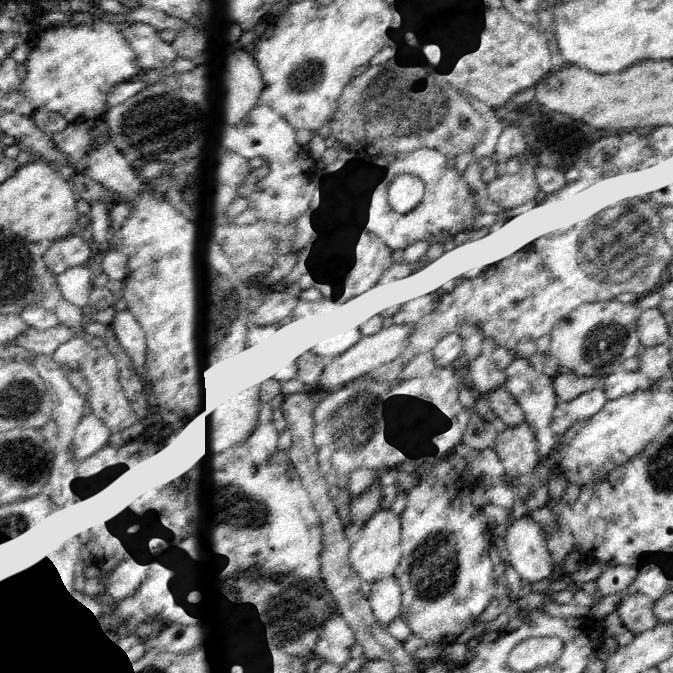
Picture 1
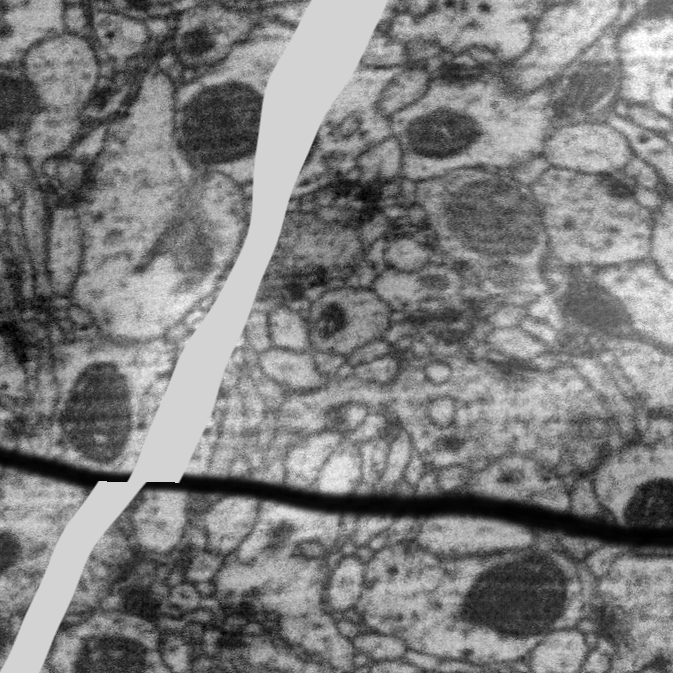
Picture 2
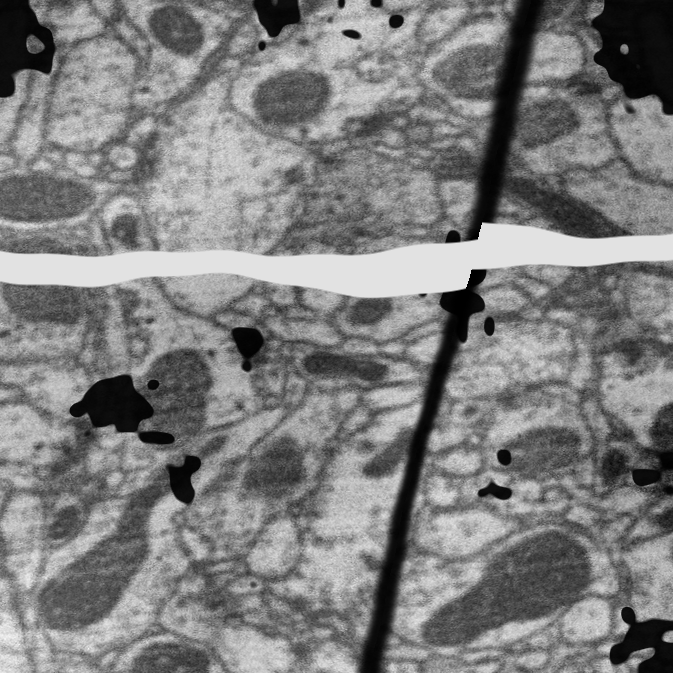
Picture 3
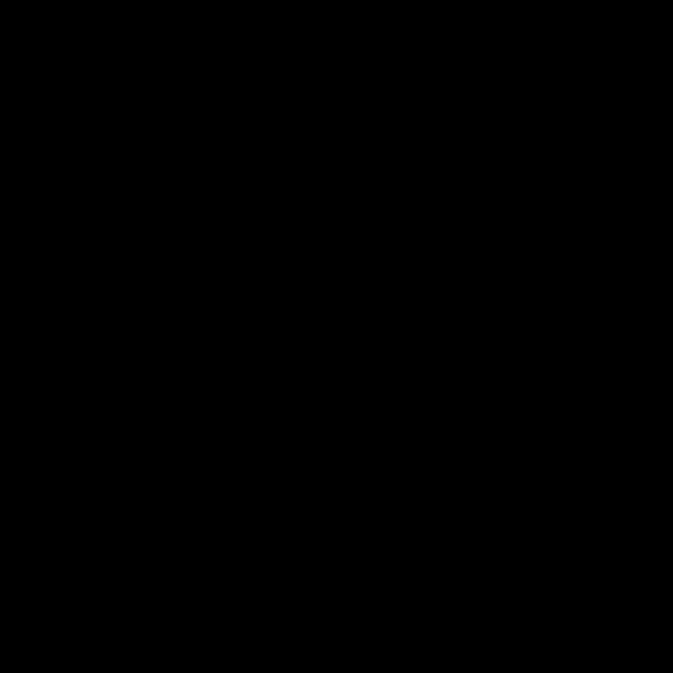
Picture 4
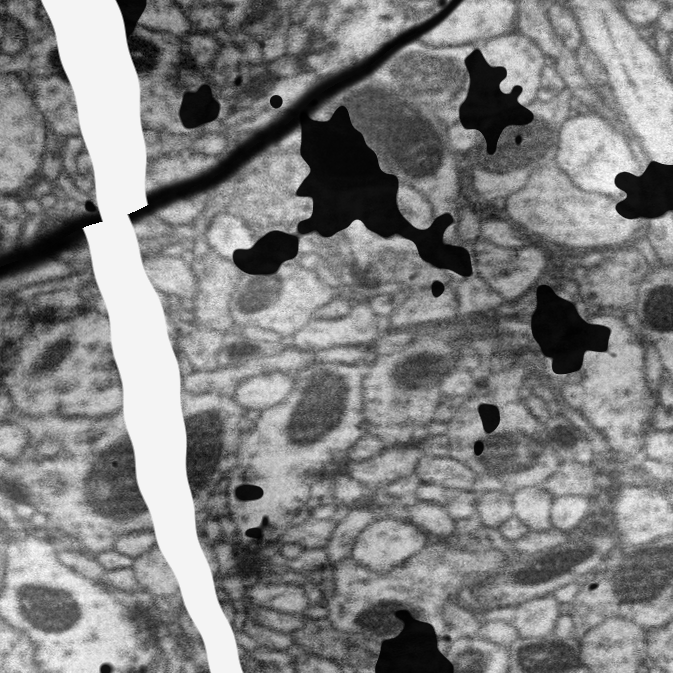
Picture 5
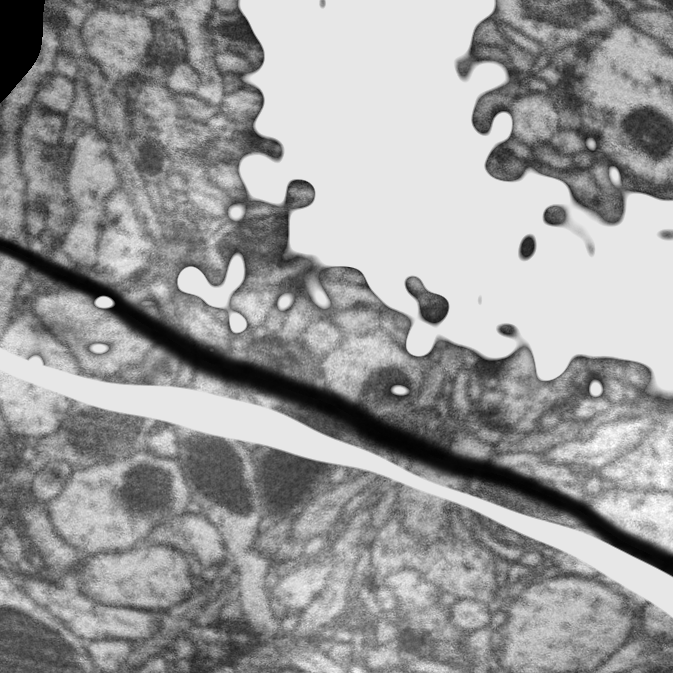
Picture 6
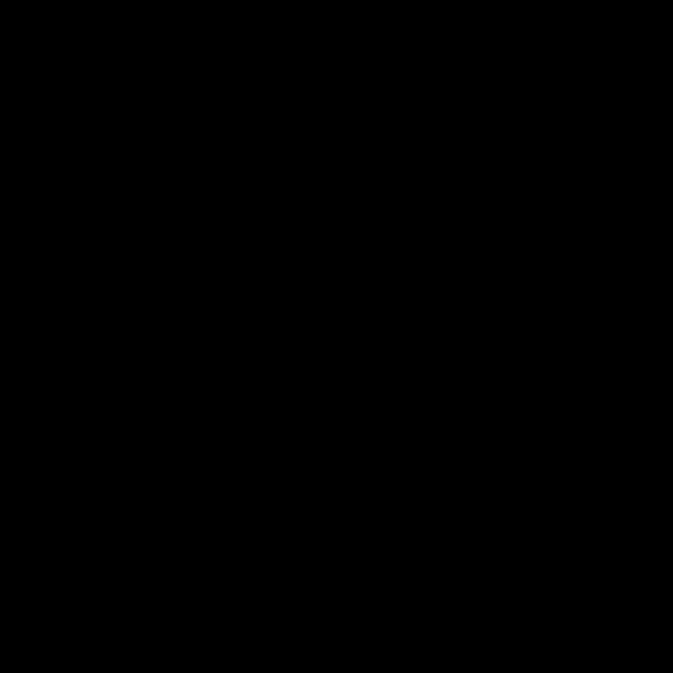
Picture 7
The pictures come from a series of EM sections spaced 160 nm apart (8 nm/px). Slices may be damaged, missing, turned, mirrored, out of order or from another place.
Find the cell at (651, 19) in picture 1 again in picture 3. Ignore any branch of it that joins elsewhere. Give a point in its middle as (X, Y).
(662, 143)

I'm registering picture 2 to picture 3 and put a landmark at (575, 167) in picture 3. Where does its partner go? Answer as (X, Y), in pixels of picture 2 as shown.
(596, 254)

